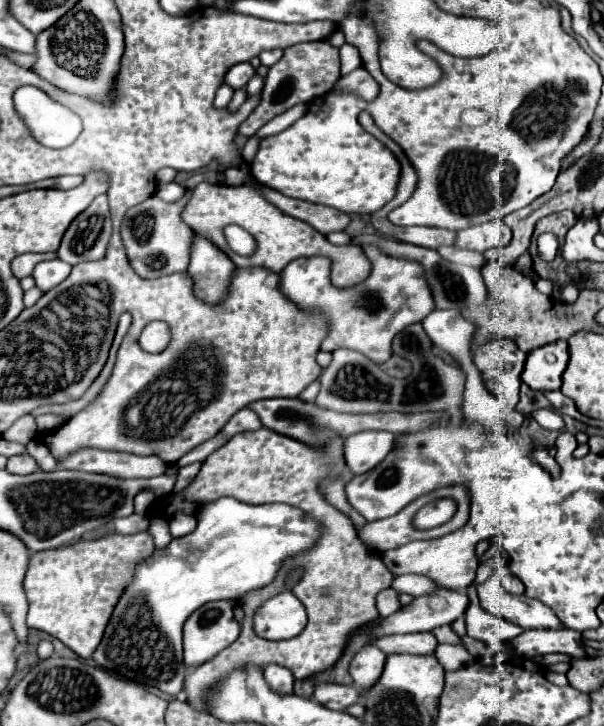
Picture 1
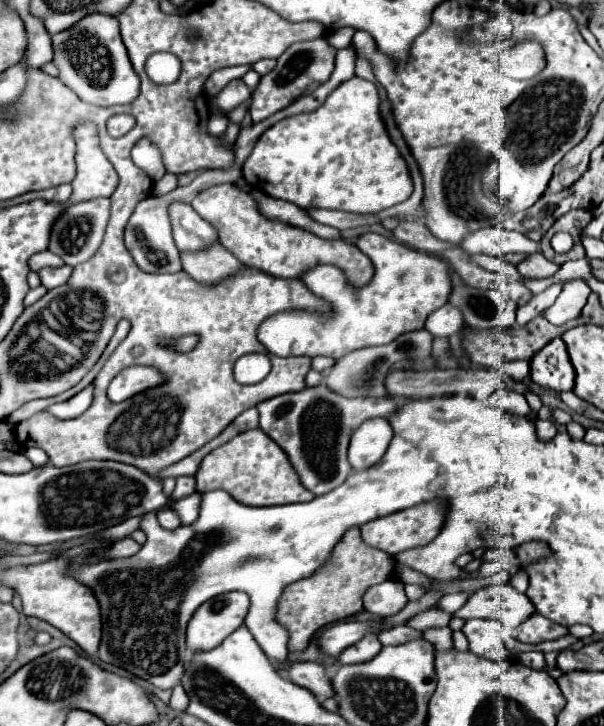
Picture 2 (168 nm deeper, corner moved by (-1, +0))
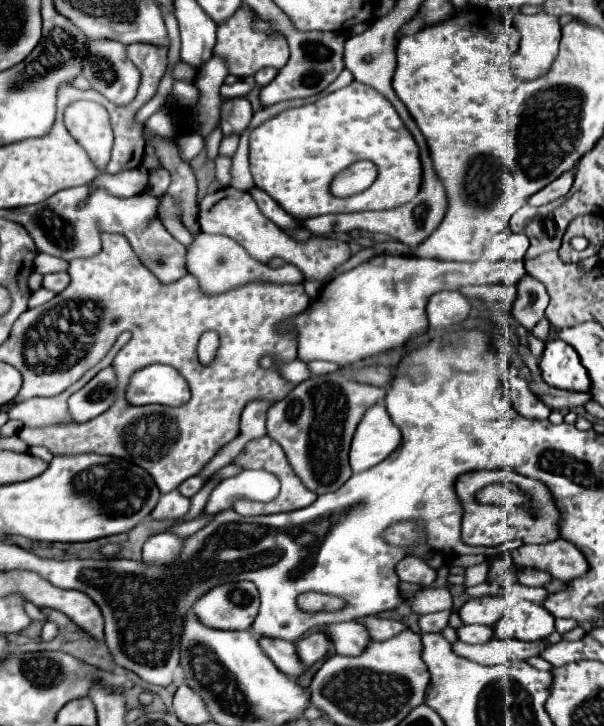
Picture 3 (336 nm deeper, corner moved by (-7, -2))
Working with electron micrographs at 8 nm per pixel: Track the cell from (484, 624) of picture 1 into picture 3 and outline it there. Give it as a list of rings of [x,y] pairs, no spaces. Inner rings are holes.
[[[462,626],[456,632],[458,632],[458,638],[466,644],[486,644],[496,638],[492,626]]]

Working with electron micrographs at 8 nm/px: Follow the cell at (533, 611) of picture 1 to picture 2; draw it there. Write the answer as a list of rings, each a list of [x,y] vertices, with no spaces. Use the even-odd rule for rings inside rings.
[[[486,586],[476,590],[468,602],[460,608],[458,618],[496,618],[500,622],[508,622],[518,626],[526,620],[526,616],[534,614],[532,602],[526,594],[520,594],[514,586]]]

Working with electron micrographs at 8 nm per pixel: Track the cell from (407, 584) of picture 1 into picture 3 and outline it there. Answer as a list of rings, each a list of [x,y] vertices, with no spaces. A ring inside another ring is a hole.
[[[518,570],[516,572],[516,580],[524,586],[544,586],[552,576],[548,572],[540,572],[540,570]]]

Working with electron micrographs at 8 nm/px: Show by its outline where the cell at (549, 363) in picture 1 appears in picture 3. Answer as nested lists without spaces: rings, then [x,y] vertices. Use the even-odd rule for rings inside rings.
[[[552,340],[546,344],[544,354],[540,358],[540,370],[544,382],[554,388],[588,392],[588,374],[580,364],[576,350],[564,340]]]

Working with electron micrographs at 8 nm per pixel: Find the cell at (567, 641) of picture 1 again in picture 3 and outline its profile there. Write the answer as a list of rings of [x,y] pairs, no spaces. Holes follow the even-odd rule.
[[[522,600],[518,606],[506,614],[494,628],[496,628],[496,638],[516,638],[516,640],[544,640],[548,638],[556,626],[556,618],[540,608],[540,604]]]

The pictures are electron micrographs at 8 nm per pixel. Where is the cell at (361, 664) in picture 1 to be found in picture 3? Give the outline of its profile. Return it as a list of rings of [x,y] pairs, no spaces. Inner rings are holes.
[[[360,622],[328,624],[326,634],[330,634],[334,642],[334,652],[342,656],[360,656],[372,642],[368,628],[362,626]]]

